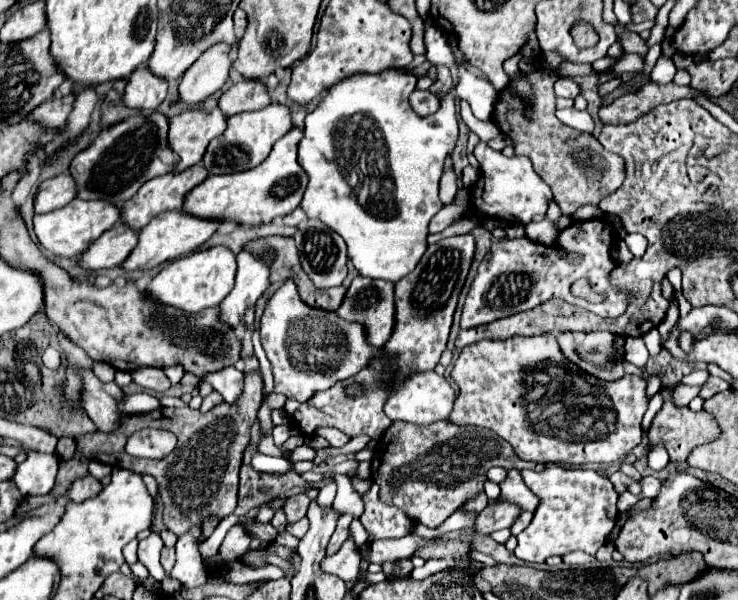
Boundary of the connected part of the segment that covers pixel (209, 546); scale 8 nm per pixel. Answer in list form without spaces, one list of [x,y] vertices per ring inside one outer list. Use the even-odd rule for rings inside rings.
[[[231,514],[221,520],[220,524],[216,527],[216,530],[206,541],[200,544],[199,552],[202,558],[212,557],[218,554],[219,547],[224,540],[230,526],[235,523],[235,515]]]

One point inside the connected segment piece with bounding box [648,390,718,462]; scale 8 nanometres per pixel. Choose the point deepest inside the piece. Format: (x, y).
(680, 429)

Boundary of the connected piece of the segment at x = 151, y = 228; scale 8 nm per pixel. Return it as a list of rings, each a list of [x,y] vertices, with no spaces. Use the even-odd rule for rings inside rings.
[[[182,210],[162,212],[146,228],[140,230],[140,242],[134,248],[134,252],[124,260],[122,268],[126,268],[126,270],[150,270],[154,266],[160,266],[166,260],[176,260],[184,254],[190,254],[196,248],[200,248],[218,230],[220,222],[222,220],[204,220],[198,216],[190,216]]]

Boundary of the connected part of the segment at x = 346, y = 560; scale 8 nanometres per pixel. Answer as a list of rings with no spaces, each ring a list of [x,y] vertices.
[[[346,540],[334,556],[326,556],[320,564],[322,572],[338,574],[344,582],[350,582],[358,576],[358,572],[360,572],[358,566],[360,566],[360,556],[358,556],[358,548],[352,540]]]

